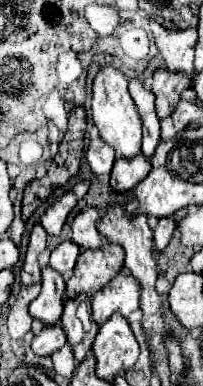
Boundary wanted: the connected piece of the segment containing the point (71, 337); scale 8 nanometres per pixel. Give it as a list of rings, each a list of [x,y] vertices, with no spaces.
[[[79,298],[65,300],[65,304],[63,304],[63,316],[61,316],[65,334],[67,334],[67,342],[69,342],[71,346],[75,346],[77,342],[81,342],[83,336],[85,336],[83,324],[81,324],[81,320],[79,320],[77,314],[75,314],[77,306],[79,306]]]

